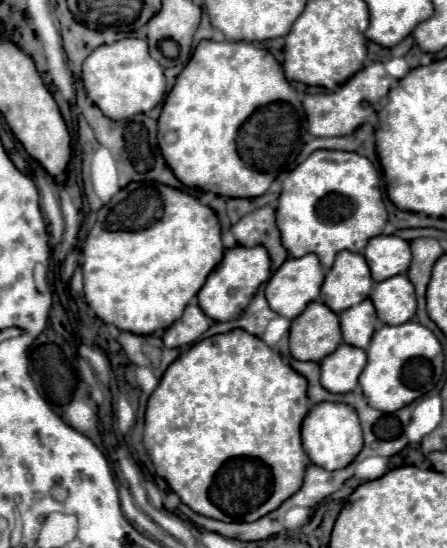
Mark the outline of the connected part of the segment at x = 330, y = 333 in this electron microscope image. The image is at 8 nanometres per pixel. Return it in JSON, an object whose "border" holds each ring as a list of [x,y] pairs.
{"border":[[[310,302],[306,310],[292,320],[290,352],[296,360],[320,362],[342,342],[338,314],[322,302]]]}

